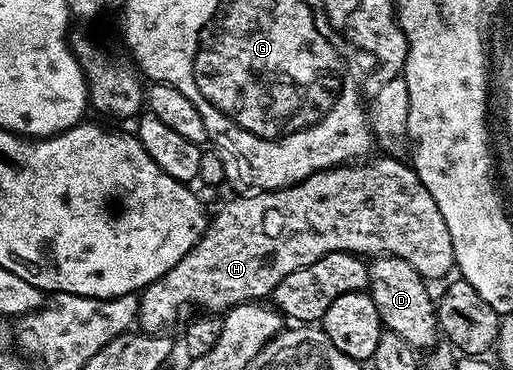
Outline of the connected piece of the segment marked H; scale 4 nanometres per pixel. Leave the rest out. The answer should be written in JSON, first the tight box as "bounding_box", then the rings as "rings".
{"bounding_box":[136,156,454,334],"rings":[[[380,156],[374,162],[370,160],[361,160],[356,164],[346,164],[343,166],[333,166],[330,170],[320,170],[311,176],[307,176],[301,182],[296,182],[294,186],[284,186],[281,190],[263,190],[260,192],[250,193],[250,198],[233,198],[217,215],[208,219],[205,227],[205,235],[200,238],[191,248],[191,252],[187,252],[187,256],[183,256],[183,260],[179,260],[179,264],[175,264],[175,268],[165,271],[165,275],[159,280],[155,280],[149,286],[144,287],[140,291],[137,300],[137,319],[136,325],[140,327],[146,334],[163,334],[177,322],[177,317],[184,312],[188,306],[198,306],[201,312],[228,312],[234,306],[243,306],[247,302],[257,302],[265,300],[273,293],[273,289],[279,284],[279,280],[283,280],[283,276],[291,276],[291,272],[295,272],[295,268],[303,268],[307,264],[315,264],[315,260],[319,260],[323,256],[327,256],[331,252],[347,252],[358,256],[380,256],[389,254],[392,258],[402,258],[411,264],[411,268],[415,268],[426,280],[432,278],[441,278],[450,269],[454,269],[453,261],[453,245],[451,244],[451,232],[447,232],[447,224],[443,221],[443,212],[439,212],[439,204],[435,204],[435,200],[431,200],[431,192],[427,192],[427,188],[423,188],[423,184],[419,180],[419,176],[414,172],[412,165],[401,163],[402,159],[397,156]]]}

